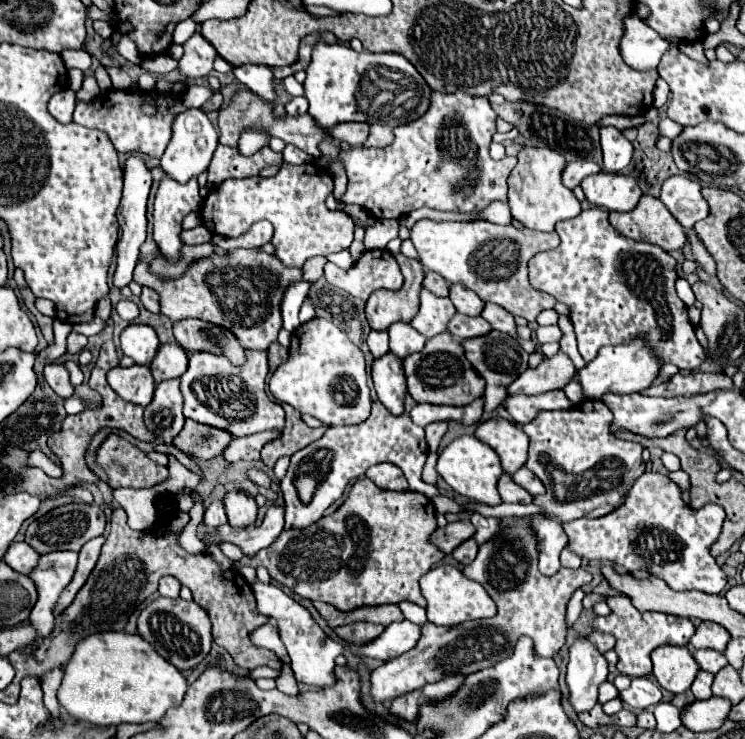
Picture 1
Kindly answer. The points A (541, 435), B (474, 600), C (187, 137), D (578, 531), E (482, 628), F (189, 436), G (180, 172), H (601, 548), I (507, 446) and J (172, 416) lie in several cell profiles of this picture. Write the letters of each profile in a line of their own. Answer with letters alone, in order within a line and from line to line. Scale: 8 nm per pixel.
A
B
C G
D H
E
F
I
J

